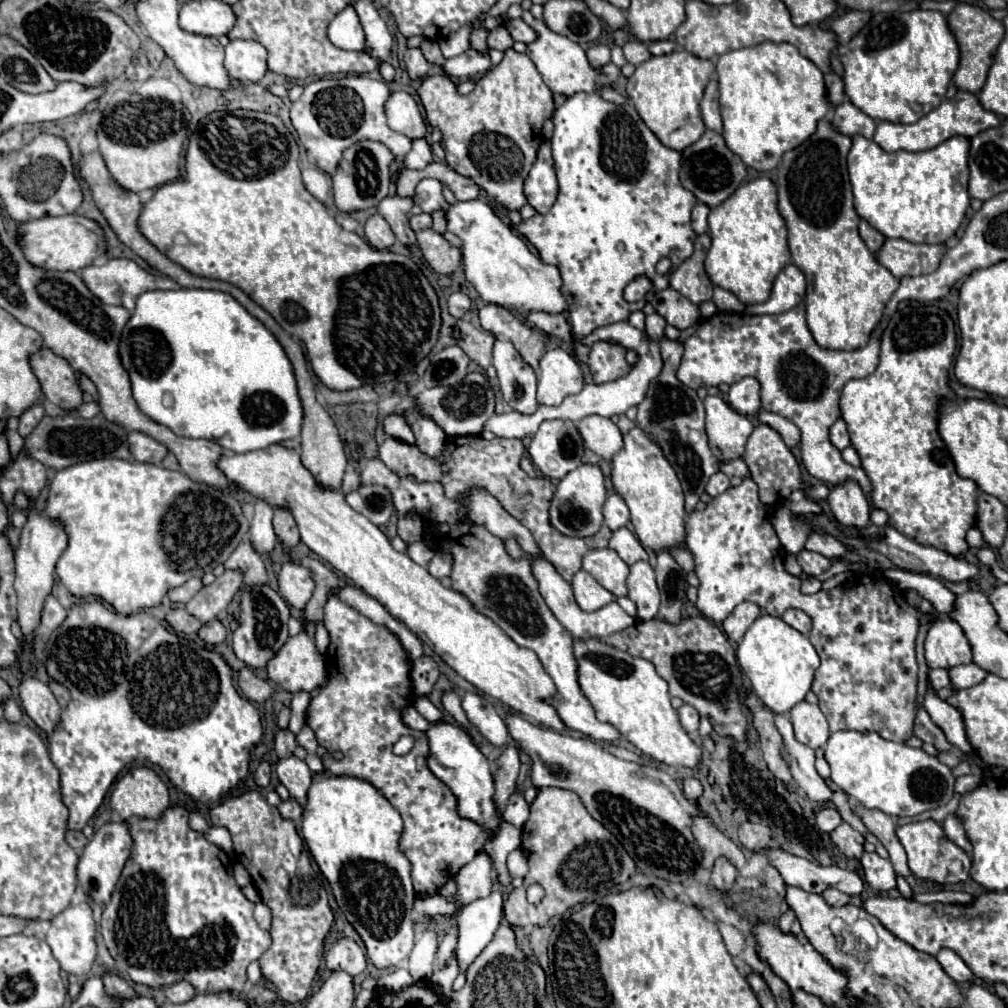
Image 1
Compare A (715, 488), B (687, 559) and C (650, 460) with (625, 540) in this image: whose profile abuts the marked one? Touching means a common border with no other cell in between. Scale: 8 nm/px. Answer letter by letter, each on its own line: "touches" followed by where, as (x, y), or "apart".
A: apart
B: apart
C: touches (639, 540)

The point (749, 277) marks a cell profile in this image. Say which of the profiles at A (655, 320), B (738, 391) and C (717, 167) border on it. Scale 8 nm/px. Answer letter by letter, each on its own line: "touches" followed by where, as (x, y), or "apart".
A: apart
B: apart
C: touches (730, 195)

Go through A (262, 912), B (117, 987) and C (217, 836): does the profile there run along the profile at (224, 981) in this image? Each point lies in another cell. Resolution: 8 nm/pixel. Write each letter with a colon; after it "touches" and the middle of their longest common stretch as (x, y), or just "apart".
A: touches (256, 921)
B: touches (122, 976)
C: touches (217, 845)

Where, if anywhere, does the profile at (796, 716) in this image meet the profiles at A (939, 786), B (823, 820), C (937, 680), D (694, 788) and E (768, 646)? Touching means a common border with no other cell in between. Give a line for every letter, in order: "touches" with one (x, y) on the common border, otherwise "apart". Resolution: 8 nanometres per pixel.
A: touches (827, 740)
B: apart
C: apart
D: apart
E: touches (795, 705)

